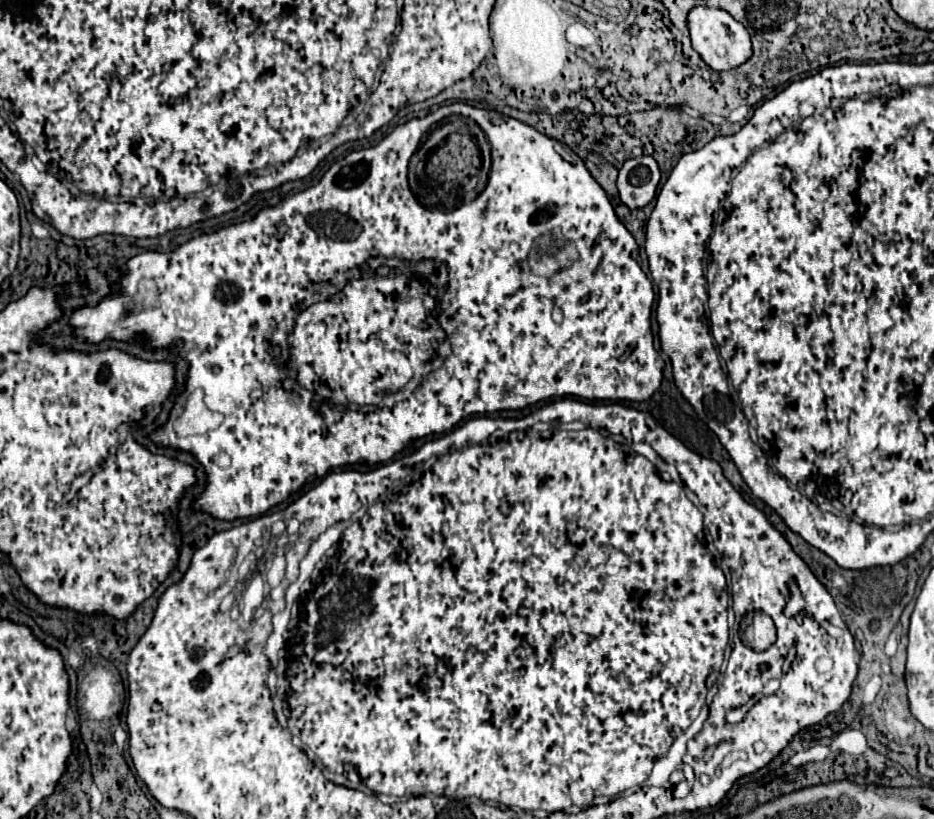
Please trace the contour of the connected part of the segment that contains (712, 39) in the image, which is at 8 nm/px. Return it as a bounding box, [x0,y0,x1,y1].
[687,7,753,71]

